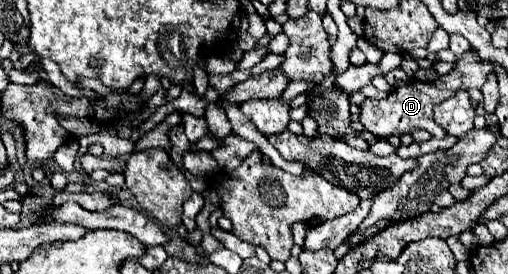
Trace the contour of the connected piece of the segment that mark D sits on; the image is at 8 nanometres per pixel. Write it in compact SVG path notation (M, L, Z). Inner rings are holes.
M412 80L400 88L394 88L388 98L384 100L372 100L366 98L360 104L360 124L364 126L364 130L368 130L370 134L374 134L376 138L390 138L390 136L402 136L408 134L416 128L420 130L428 130L434 138L444 138L446 132L436 126L434 118L432 118L432 108L440 102L444 102L448 96L452 96L452 90L438 90L432 82L420 82L420 80Z

